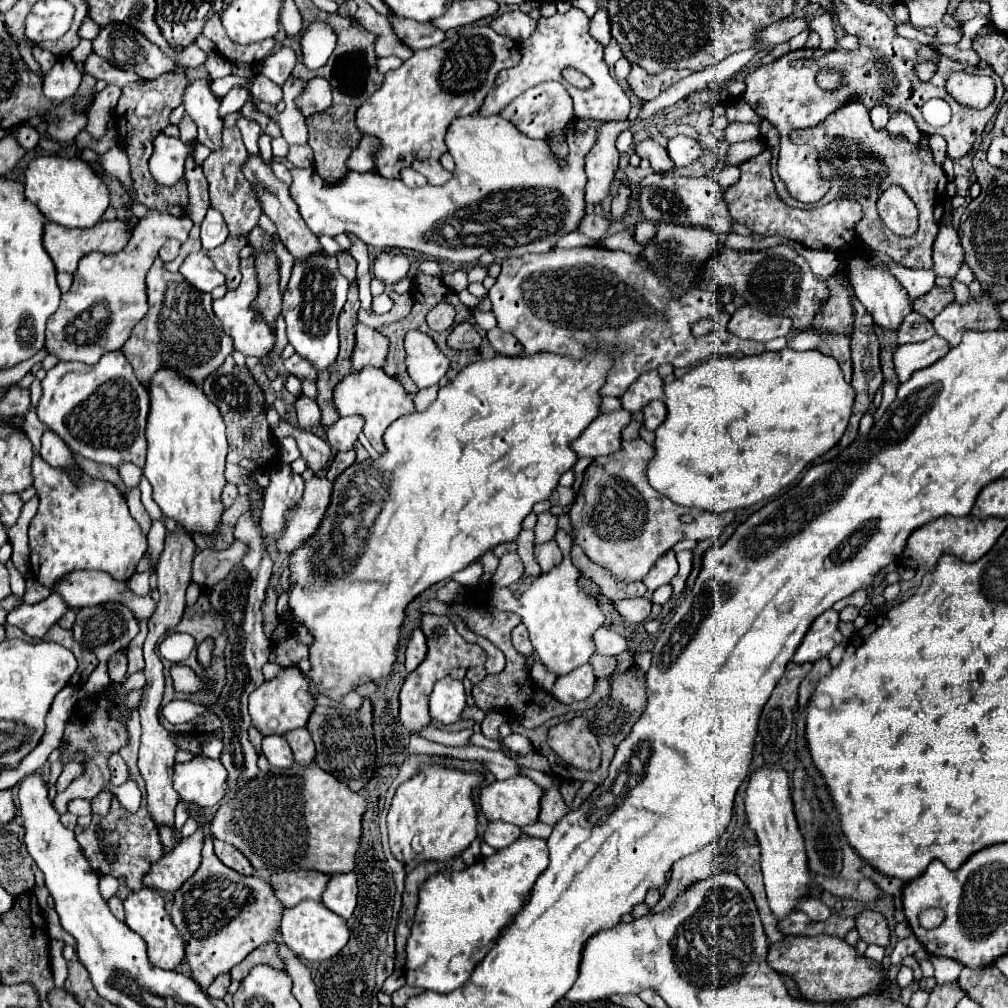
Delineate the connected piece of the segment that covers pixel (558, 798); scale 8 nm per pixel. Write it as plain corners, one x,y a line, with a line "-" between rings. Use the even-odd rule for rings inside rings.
551,788
549,792
543,794
543,800
541,800
541,814
539,814
539,820
549,824
549,826
555,826
565,814
569,814
569,806
565,804
563,796
559,794
559,788

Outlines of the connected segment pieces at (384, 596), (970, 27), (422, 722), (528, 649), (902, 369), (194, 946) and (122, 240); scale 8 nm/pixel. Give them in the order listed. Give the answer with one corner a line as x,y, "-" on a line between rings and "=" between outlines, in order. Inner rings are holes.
593,350
585,358
573,360
565,356
557,356
551,352
535,352
535,354
519,354
519,356
503,356
497,354
495,358
489,360
479,360
473,364
467,364
455,380
451,380
445,388
439,388
439,394
435,402
423,412
407,414
401,420
395,420
387,432
385,432
385,456
377,460
365,460
365,462
355,462
349,466
333,484
333,500
331,506
325,514
323,526
319,526
317,534
299,550
291,554
291,578
297,582
289,594
289,608
291,612
309,628
309,632
315,636
315,642
311,644
311,672
309,676
315,680
319,686
319,692
331,696
333,700
339,700
343,694
353,690
357,684
363,682
373,682
385,674
391,672
391,664
395,662
395,650
399,642
399,626
403,624
405,618
405,608
407,604
421,594
425,588
429,588
435,582
447,580
451,574
463,570
471,562
475,562
485,550
491,550
493,546
501,542
515,540
517,534
521,532
521,522
523,518
531,512
535,502
547,500
549,494
555,490
559,476
575,466
579,460
577,454
571,450
571,442
581,436
585,426
589,426
599,414
601,406
601,388
605,384
605,376
615,364
619,352
611,350
605,354
605,350
-
347,508
381,508
375,522
365,528
357,522
357,516
353,516
351,510
=
977,16
977,18
965,22
965,26
963,26
963,38
961,38
961,42
957,42
955,46
957,46
959,50
971,48
971,40
975,38
975,34
977,34
987,22
989,22
989,18
985,18
985,16
=
423,614
421,630
427,638
427,656
405,678
405,684
401,688
401,714
399,714
399,718
409,732
415,732
415,730
429,724
429,694
431,694
433,684
437,680
445,678
453,668
473,668
473,666
481,666
485,662
485,652
477,644
465,642
459,636
459,632
455,630
455,624
447,616
=
523,624
515,626
513,632
511,632
511,638
513,638
513,646
517,652
521,652
523,656
531,656
533,654
533,646
529,642
529,636
527,636
527,628
=
937,334
925,342
913,342
913,344
899,346
893,354
893,364
895,364
895,372
899,380
907,382
915,370
931,366
941,356
945,356
949,348
951,348
949,342
945,342
=
213,836
205,840
203,862
175,892
173,904
173,924
185,940
187,964
201,988
209,988
215,976
229,972
255,948
275,940
279,934
279,918
285,910
267,880
239,874
221,864
213,852
213,840
=
103,220
97,226
85,228
85,230
69,230
69,228
61,226
61,224
47,222
45,224
45,234
43,234
43,244
45,244
45,250
49,252
49,256
53,258
57,272
73,274
77,270
77,262
79,262
81,256
85,256
85,254
89,254
93,250
103,252
103,254
117,252
117,250
127,246
129,238
131,238
131,228
123,220
109,220
109,222

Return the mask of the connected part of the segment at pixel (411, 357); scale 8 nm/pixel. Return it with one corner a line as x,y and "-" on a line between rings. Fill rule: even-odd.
409,330
405,334
405,352
407,352
405,358
407,372
411,380
417,384
417,388
437,384
449,368
447,356
441,354
433,338
419,330

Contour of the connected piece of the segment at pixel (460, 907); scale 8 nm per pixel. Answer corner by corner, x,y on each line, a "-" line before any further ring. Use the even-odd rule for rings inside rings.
525,836
515,846
499,850
499,854
477,860
473,866
459,872
437,872
429,876
419,888
419,904
415,920
411,926
411,936
407,940
407,964
405,978
409,986
419,986
431,992
447,994
469,980
475,966
487,956
493,948
497,932
509,924
509,920
521,910
523,898
533,888
537,876
549,864
547,842
541,838

